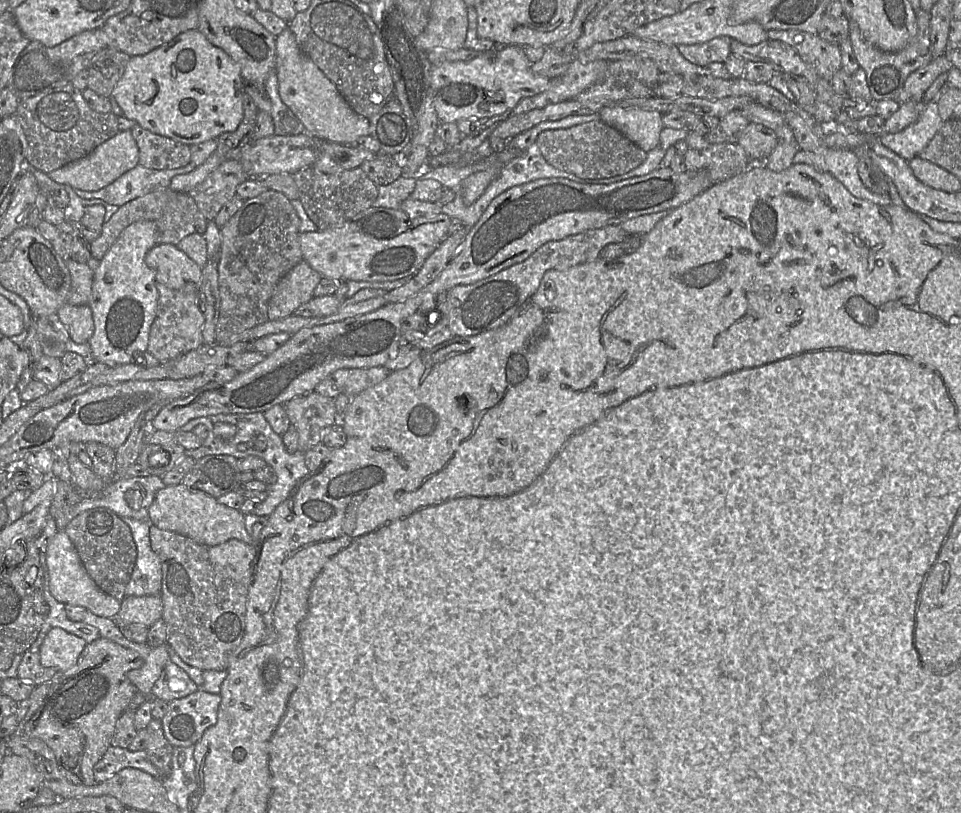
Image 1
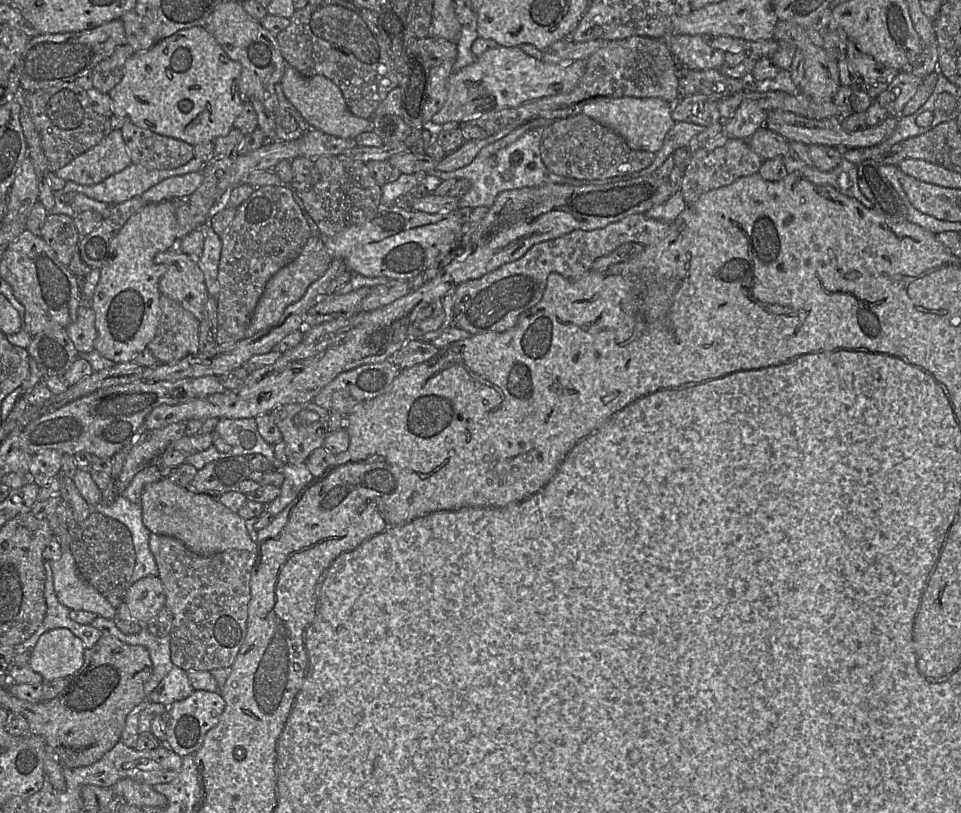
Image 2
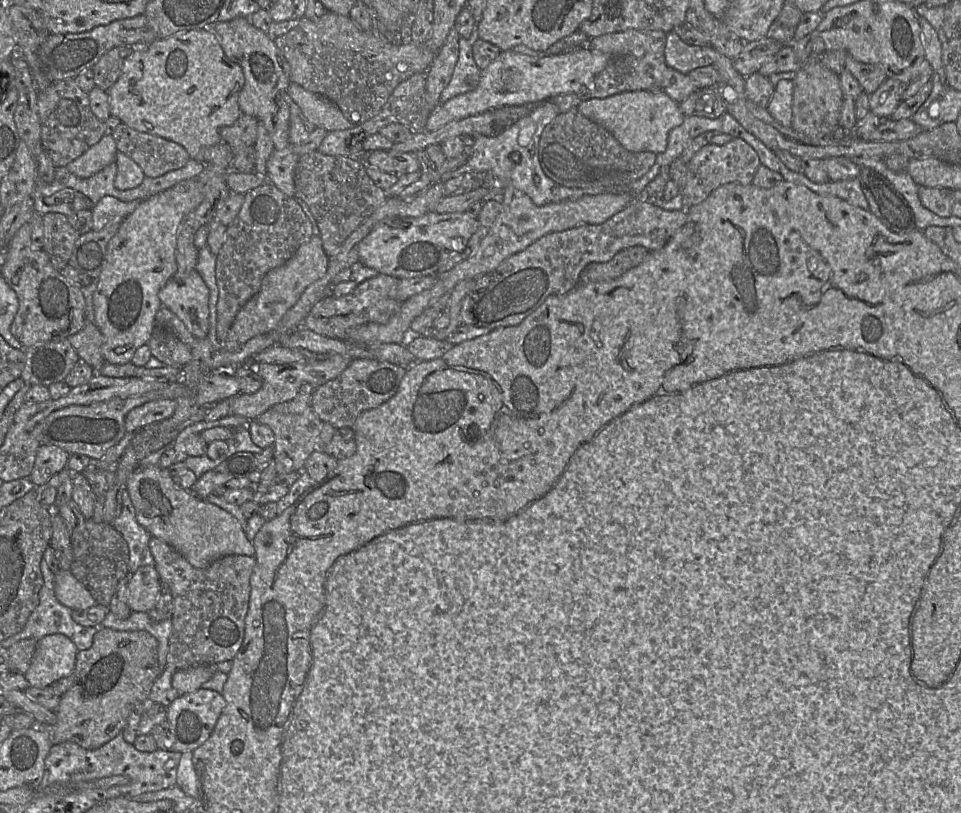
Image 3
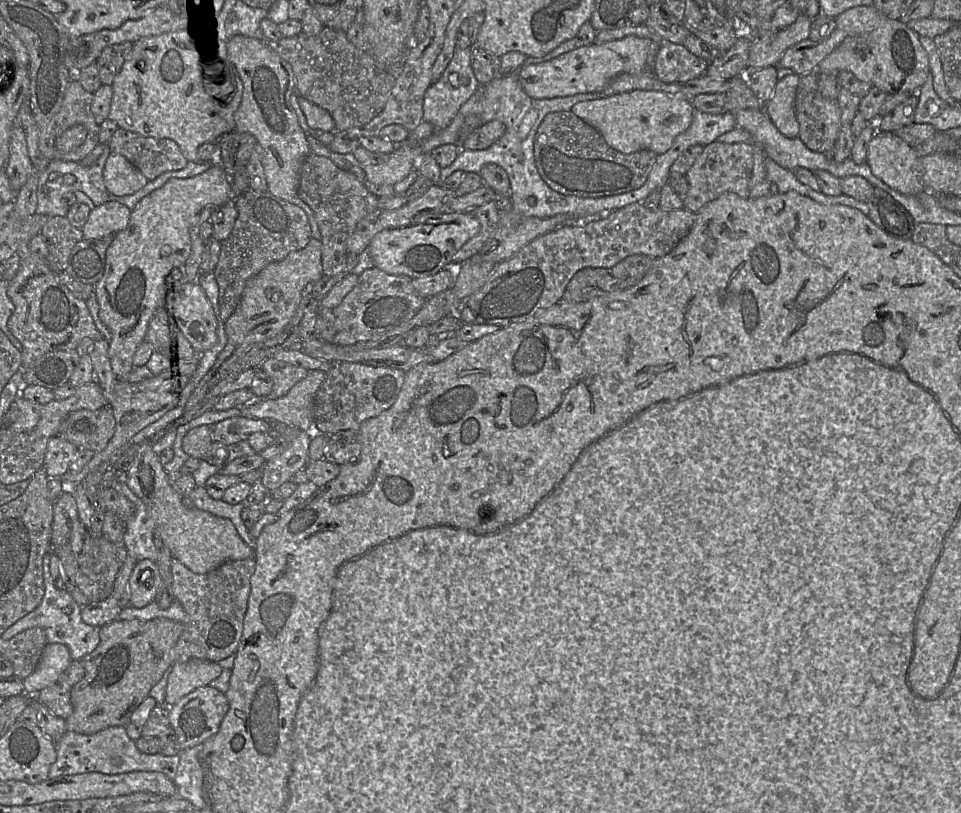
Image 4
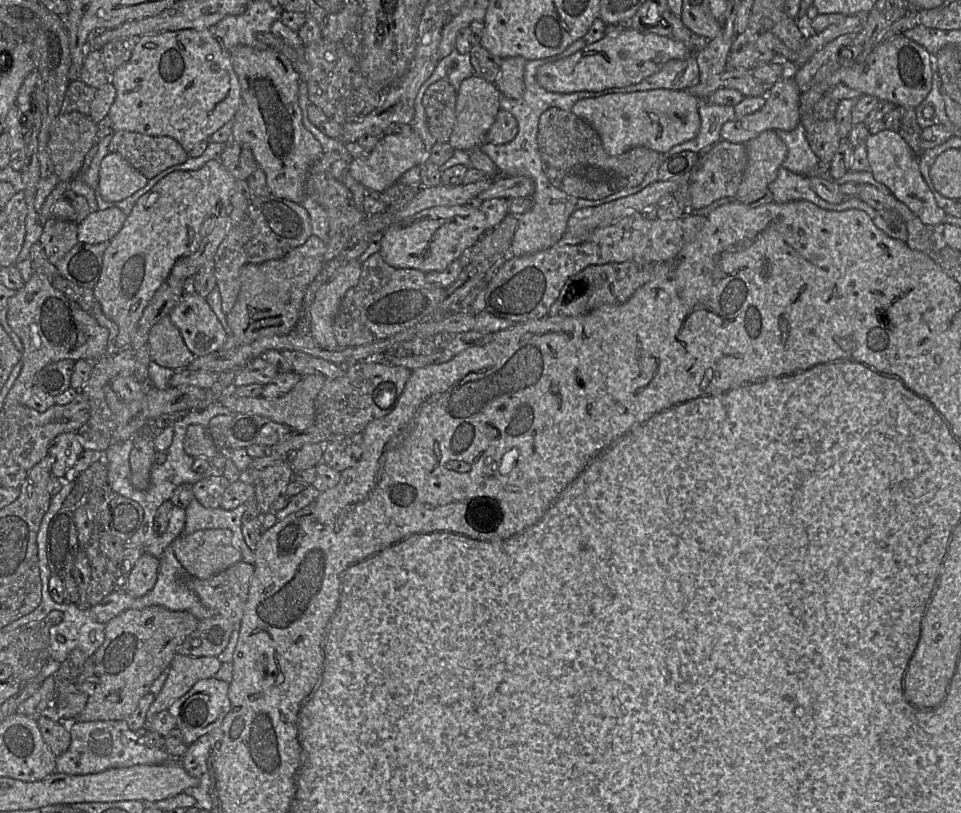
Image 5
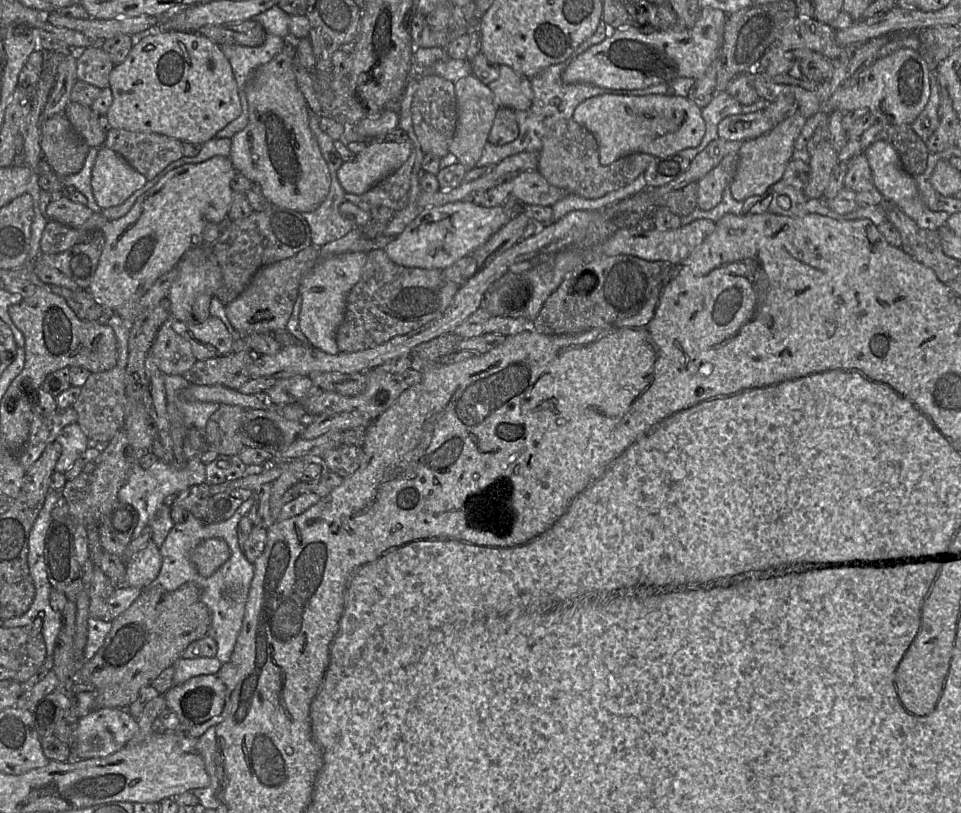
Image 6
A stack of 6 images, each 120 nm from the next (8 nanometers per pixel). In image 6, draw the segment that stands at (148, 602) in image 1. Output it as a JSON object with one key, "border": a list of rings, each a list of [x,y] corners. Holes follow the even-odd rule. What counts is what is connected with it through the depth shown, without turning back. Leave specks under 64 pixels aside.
{"border":[[[150,540],[126,563],[125,585],[143,589],[152,584],[162,565],[160,548]]]}

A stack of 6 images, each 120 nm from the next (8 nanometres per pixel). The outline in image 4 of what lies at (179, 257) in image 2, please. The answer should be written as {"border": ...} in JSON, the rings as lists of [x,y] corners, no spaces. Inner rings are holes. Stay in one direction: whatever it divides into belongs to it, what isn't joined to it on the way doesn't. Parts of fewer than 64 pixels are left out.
{"border":[[[197,281],[167,292],[165,309],[196,350],[204,352],[218,340],[217,320],[204,289]]]}

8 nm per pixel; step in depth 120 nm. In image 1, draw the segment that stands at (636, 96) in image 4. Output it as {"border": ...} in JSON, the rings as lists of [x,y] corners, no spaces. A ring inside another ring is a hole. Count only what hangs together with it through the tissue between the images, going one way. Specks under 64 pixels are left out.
{"border":[[[617,105],[604,106],[597,112],[601,121],[616,128],[646,153],[658,145],[664,128],[660,112]]]}

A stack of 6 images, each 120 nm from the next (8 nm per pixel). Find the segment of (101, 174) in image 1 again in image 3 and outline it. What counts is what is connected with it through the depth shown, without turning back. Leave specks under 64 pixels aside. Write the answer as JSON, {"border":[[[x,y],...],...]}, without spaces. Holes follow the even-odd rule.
{"border":[[[106,134],[97,144],[65,167],[79,178],[89,178],[115,162],[117,152],[112,134]]]}

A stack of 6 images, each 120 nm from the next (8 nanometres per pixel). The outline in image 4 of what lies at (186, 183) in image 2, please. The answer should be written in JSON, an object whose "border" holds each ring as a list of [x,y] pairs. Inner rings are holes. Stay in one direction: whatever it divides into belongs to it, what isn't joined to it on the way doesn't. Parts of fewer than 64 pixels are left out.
{"border":[[[108,201],[91,209],[82,227],[83,239],[100,239],[126,228],[132,210],[117,202]]]}

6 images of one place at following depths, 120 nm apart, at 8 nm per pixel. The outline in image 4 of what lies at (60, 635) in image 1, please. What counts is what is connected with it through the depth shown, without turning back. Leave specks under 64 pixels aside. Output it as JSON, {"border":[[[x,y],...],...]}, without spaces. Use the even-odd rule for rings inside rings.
{"border":[[[47,643],[36,669],[23,680],[24,694],[36,695],[58,682],[72,661],[69,649],[61,643]]]}

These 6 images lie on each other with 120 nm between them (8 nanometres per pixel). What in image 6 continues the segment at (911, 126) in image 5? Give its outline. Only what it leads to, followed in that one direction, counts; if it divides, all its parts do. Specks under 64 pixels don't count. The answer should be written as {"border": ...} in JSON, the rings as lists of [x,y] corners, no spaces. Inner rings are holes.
{"border":[[[876,121],[858,138],[862,151],[876,141],[889,143],[897,151],[904,170],[911,176],[922,174],[929,151],[910,125],[893,125]]]}

